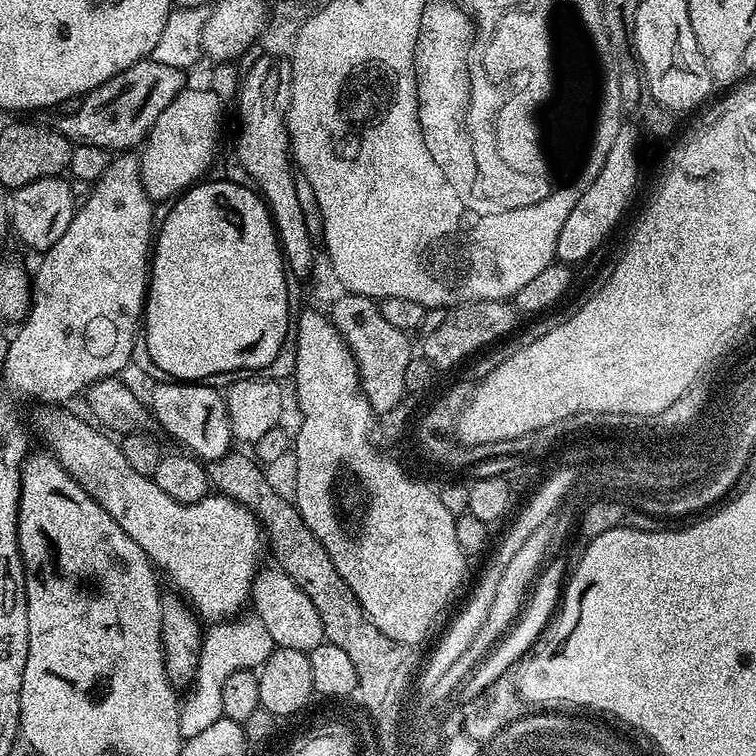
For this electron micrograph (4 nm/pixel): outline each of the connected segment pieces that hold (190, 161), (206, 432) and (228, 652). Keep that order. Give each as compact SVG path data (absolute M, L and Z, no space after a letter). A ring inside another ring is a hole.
M207 87L184 88L156 118L140 153L140 177L153 202L173 199L197 183L212 164L218 146L221 99Z
M204 382L157 383L150 397L150 412L154 420L156 415L157 422L178 443L185 444L188 447L185 449L191 455L204 462L211 462L228 455L234 444L224 396L212 388L207 388L208 386Z
M250 616L248 620L221 621L211 625L205 633L200 647L199 665L196 667L196 678L194 689L196 694L190 694L183 699L180 709L179 732L183 739L194 737L206 730L211 723L223 719L222 712L222 685L230 676L242 669L259 669L264 664L266 658L270 656L276 645L273 642L268 630L264 628L261 621Z

